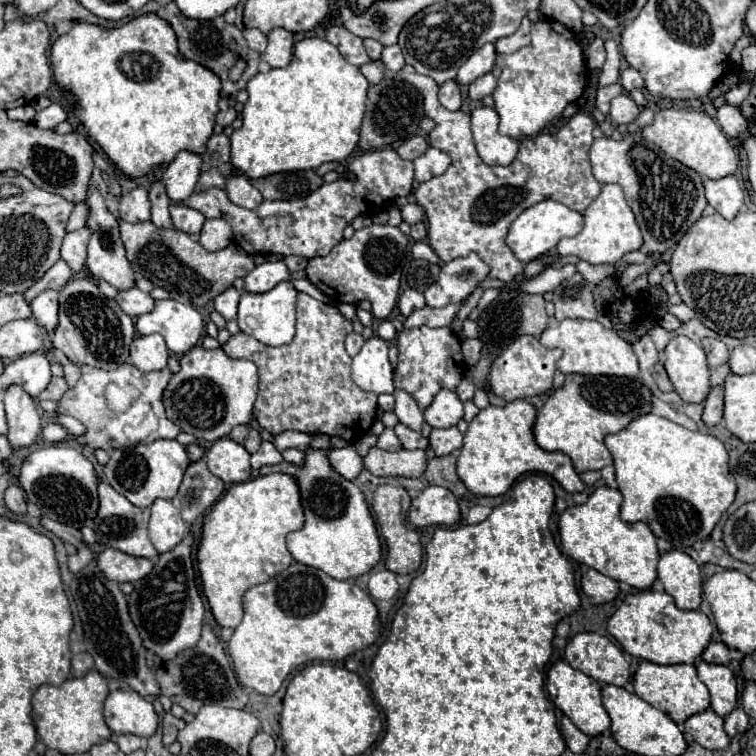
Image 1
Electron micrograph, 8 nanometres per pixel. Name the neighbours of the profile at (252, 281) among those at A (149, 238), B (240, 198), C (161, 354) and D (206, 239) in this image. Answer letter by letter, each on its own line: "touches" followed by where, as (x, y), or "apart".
A: touches (249, 272)
B: apart
C: apart
D: apart

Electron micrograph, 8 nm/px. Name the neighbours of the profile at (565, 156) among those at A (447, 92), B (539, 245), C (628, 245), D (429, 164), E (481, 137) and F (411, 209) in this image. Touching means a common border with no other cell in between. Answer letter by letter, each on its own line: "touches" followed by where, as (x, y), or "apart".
A: touches (442, 104)
B: touches (528, 208)
C: touches (592, 200)
D: touches (445, 169)
E: touches (479, 155)
F: touches (421, 208)

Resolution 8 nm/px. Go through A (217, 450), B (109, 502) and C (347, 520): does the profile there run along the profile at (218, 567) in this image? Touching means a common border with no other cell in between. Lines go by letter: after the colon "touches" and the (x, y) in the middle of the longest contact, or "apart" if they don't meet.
A: touches (241, 482)
B: apart
C: touches (300, 503)

